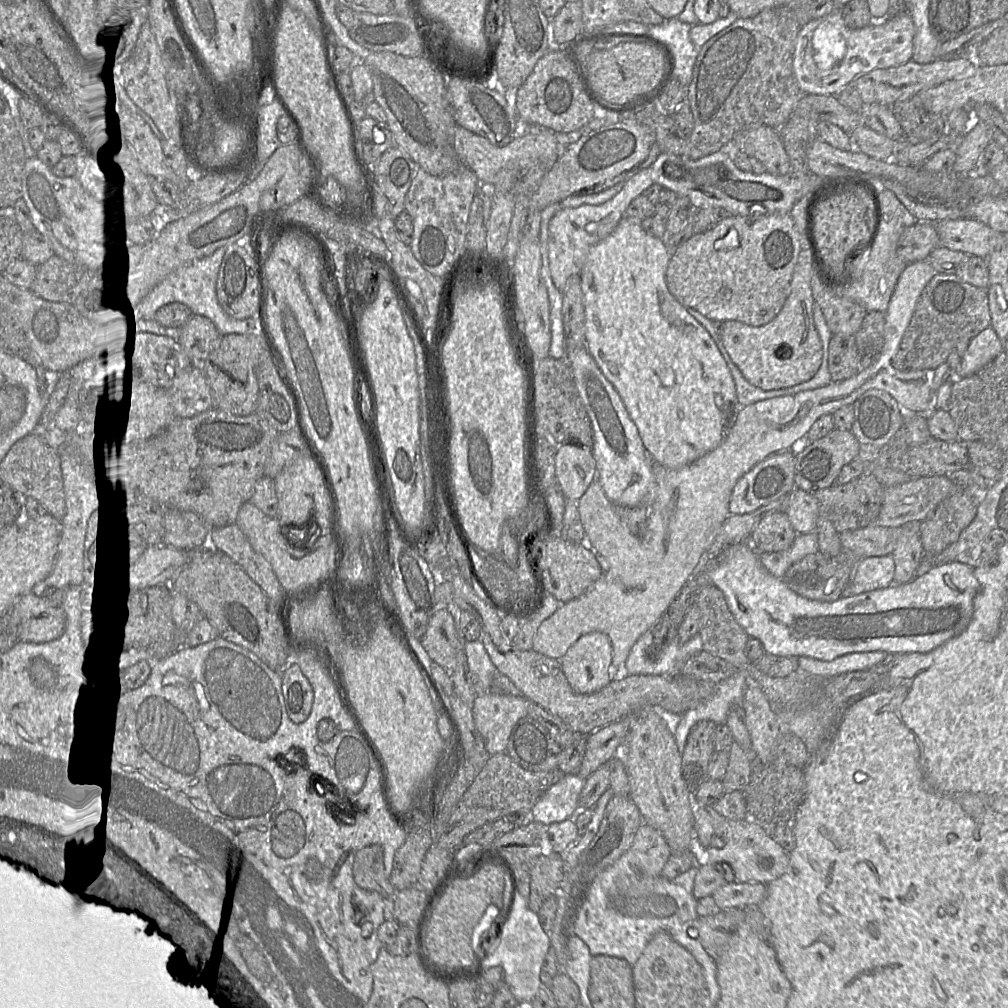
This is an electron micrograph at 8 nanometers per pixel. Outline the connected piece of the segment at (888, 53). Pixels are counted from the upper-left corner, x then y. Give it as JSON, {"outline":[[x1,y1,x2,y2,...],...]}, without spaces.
{"outline":[[840,8,818,19,811,19,796,38,793,70,798,85,804,94,835,96,856,77,912,60,915,32,908,11,861,29,847,27]]}

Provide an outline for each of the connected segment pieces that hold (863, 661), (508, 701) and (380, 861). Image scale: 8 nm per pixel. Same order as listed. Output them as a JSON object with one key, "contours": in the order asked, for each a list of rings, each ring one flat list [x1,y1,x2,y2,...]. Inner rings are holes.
{"contours":[[[852,652,829,661,800,656,797,658,797,671,817,674,823,677,834,677,846,672,869,669,880,662,888,653,891,652]],[[492,692,476,697,471,708,473,718,491,756,506,752,515,725,528,716,530,702,523,695,498,695]],[[378,844,368,845,357,851,353,877,359,887,376,891,384,898,393,897,396,892,385,874,383,849]]]}

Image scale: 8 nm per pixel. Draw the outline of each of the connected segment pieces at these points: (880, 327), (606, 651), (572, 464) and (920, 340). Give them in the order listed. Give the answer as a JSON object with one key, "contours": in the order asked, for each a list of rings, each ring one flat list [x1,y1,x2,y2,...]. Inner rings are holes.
{"contours":[[[867,312,855,334,858,352,858,372,875,364,884,347,885,313]],[[603,632,582,635,559,661,568,683,577,693,596,692,611,681,612,646]],[[578,443,558,447,555,473,566,500,579,501,592,482,595,470,596,462,591,448]],[[936,273,916,303,912,319,891,364,900,371,935,370,947,361,959,340,971,340,990,326,986,289,966,283,955,274]]]}

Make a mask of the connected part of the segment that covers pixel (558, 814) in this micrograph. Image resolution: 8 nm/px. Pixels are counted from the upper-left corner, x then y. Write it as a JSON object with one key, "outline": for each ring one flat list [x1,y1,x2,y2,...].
{"outline":[[561,775,533,806,529,819,549,826,577,815,578,800,585,781,579,775]]}

